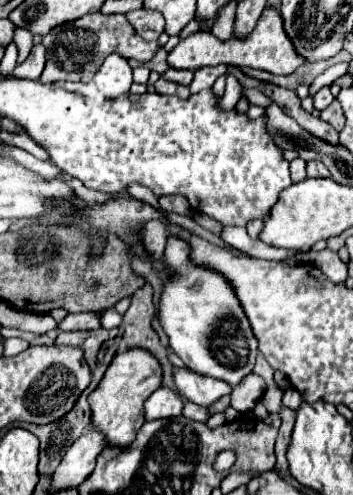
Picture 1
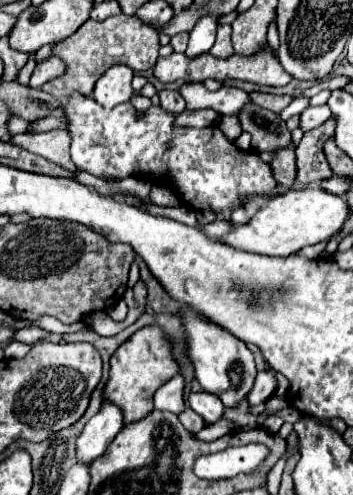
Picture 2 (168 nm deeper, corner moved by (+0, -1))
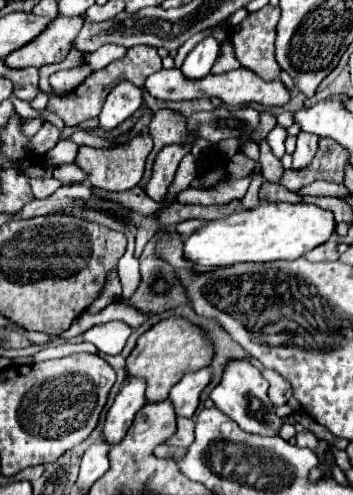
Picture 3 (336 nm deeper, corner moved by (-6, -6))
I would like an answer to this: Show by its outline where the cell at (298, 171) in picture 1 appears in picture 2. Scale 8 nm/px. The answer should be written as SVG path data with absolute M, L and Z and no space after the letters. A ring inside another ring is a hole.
M282 148L276 152L274 160L272 160L272 170L276 180L290 188L296 182L296 154L292 148Z

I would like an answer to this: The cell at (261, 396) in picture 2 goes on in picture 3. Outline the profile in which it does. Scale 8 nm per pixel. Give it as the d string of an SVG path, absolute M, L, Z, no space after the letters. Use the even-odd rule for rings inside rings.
M262 369L262 375L264 379L270 383L270 389L268 389L268 395L272 399L274 405L284 405L290 397L292 397L292 387L290 383L276 371L272 369Z

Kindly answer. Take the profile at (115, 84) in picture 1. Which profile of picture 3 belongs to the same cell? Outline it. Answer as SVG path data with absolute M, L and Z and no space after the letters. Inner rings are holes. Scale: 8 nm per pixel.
M120 83L116 85L100 113L100 127L104 131L116 129L120 123L124 123L128 117L132 117L142 105L142 89L134 87L132 83Z

